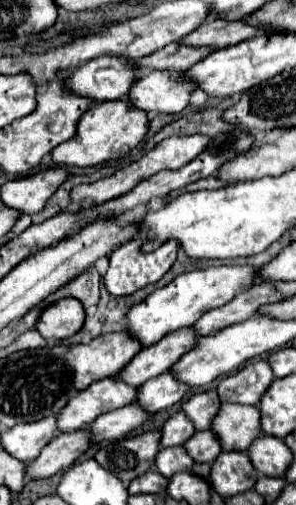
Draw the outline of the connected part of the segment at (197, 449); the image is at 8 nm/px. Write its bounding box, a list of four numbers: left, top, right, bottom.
[185,431,221,463]

